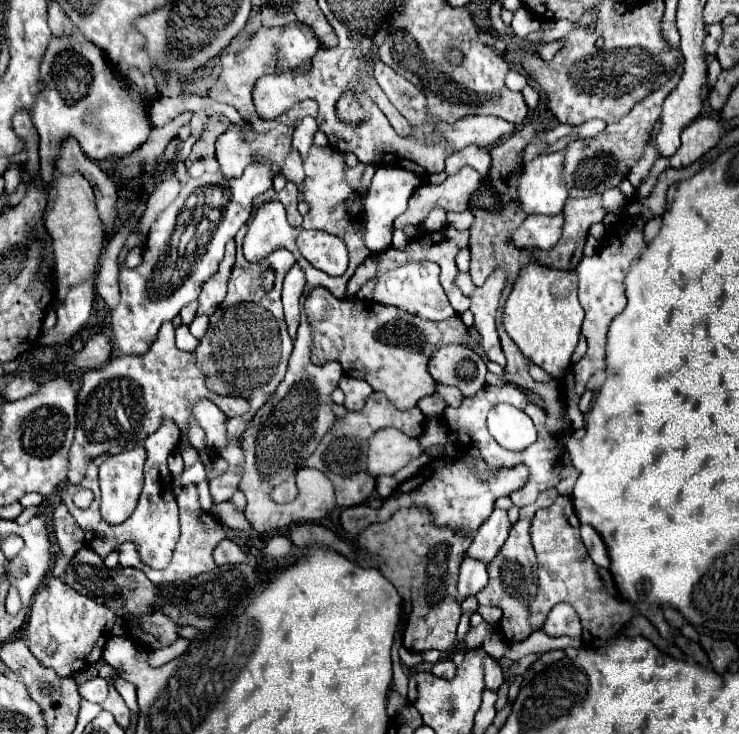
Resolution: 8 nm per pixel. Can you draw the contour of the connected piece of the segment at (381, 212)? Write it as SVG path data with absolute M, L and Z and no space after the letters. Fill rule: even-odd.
M379 166L373 182L367 190L367 194L361 198L363 204L363 240L365 246L371 252L383 252L391 246L391 232L393 232L393 220L403 214L407 210L407 202L411 198L411 194L415 192L415 188L421 184L421 178L415 176L409 170L403 168L389 168L389 166Z

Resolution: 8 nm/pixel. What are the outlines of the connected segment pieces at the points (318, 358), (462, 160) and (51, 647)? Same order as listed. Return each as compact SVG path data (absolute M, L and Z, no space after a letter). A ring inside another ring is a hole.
M315 286L305 296L303 308L313 336L311 360L315 364L339 360L347 376L369 382L375 392L383 392L387 400L401 410L415 406L421 398L435 392L435 380L427 370L431 354L443 344L463 344L467 334L459 316L443 322L431 322L405 314L401 308L359 300L357 296L339 300L323 286Z
M467 146L465 150L459 150L457 154L449 156L445 162L445 172L455 174L461 166L471 166L475 168L483 178L489 176L491 170L491 154L485 148L479 146Z
M47 576L39 592L33 596L29 624L27 624L27 646L41 666L53 668L57 676L75 676L97 660L101 660L107 638L111 636L111 624L115 614L97 606L91 598L77 594L61 578Z

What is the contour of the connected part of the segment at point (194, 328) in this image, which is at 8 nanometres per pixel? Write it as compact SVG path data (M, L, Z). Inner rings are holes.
M195 316L195 320L189 326L191 328L191 334L195 338L201 338L205 334L205 330L207 330L207 324L209 324L209 318L207 316Z

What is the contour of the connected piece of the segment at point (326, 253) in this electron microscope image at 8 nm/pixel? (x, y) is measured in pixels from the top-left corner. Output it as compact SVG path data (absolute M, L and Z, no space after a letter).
M301 230L297 236L299 252L329 276L341 276L347 270L347 248L345 244L321 230Z

